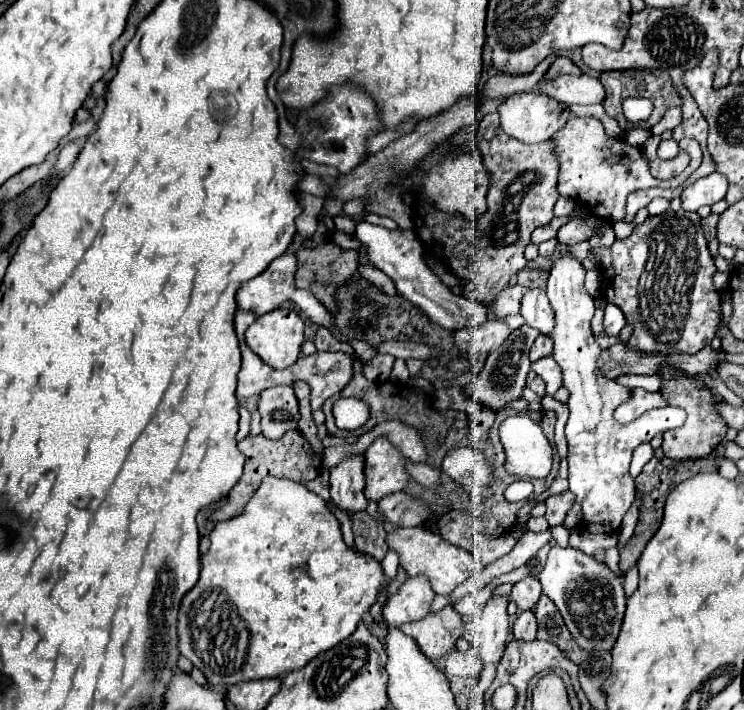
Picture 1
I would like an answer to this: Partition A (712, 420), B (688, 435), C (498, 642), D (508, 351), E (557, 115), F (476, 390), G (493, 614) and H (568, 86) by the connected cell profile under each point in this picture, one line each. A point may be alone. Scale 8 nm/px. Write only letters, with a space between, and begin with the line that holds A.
A B
C G
D F
E
H

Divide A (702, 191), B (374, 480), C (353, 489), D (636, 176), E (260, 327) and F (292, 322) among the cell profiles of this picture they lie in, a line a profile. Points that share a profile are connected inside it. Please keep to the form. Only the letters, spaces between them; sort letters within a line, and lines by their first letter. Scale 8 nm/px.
A
B
C
D
E F

